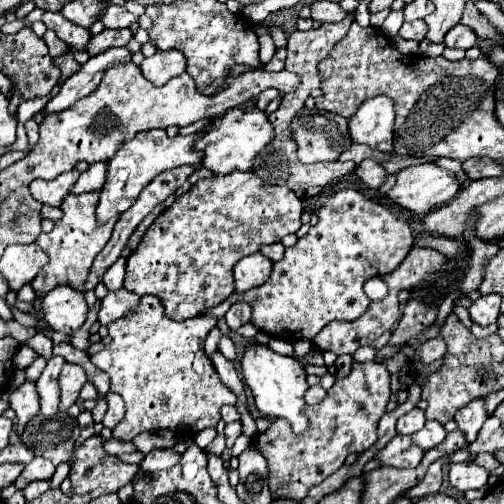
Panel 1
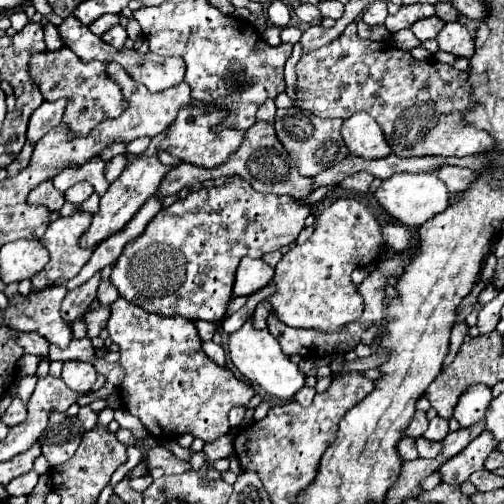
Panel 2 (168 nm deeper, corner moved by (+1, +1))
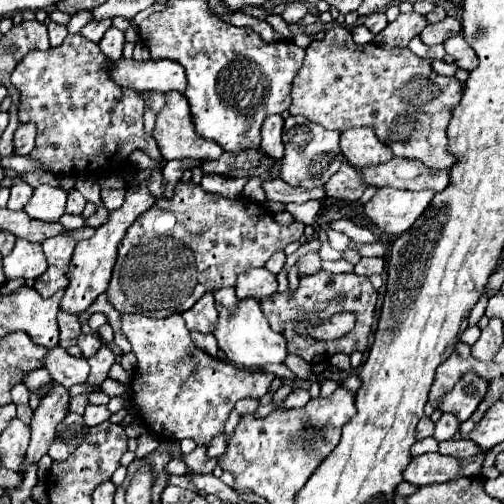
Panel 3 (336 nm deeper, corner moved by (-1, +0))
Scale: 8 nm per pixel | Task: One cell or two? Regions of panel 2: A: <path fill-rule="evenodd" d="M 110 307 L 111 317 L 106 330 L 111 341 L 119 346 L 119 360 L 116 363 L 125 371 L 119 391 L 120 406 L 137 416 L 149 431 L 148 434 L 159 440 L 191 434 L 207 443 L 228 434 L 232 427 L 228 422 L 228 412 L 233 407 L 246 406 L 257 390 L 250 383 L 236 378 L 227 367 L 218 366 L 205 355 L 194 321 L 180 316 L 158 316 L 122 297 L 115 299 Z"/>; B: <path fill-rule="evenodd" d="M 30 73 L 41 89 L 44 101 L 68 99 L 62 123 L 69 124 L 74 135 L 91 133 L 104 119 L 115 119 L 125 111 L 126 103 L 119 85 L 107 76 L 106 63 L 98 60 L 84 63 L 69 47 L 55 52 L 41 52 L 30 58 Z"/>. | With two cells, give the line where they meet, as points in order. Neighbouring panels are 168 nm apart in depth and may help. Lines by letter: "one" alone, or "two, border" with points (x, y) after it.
A: one
B: one

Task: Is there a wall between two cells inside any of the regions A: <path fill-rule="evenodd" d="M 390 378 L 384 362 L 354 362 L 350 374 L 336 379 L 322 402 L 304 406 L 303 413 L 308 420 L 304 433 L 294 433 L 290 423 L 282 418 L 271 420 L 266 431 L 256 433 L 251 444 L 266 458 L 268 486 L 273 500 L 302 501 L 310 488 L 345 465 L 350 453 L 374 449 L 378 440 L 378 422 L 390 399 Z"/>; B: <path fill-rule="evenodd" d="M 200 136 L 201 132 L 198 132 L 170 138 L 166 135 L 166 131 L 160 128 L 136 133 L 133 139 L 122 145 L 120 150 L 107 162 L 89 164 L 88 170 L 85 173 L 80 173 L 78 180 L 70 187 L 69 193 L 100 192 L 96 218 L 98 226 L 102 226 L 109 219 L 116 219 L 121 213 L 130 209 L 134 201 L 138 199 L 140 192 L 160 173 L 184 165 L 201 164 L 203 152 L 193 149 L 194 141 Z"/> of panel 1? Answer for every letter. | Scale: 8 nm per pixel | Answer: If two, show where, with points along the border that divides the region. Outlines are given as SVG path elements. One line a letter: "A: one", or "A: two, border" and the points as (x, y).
A: one
B: two, border (107, 162), (106, 180), (100, 191)

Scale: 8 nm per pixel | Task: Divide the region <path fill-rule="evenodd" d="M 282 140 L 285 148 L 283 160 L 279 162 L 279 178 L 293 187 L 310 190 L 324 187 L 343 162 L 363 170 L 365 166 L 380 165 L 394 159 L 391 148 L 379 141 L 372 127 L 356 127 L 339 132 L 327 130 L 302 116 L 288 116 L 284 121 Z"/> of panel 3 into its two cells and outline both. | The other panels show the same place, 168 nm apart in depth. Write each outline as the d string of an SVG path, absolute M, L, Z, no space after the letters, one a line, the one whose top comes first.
M288 116L284 121L282 140L285 148L283 160L279 162L279 178L293 187L310 190L324 187L333 174L337 173L345 156L341 154L340 132L327 130L302 116Z
M356 127L340 132L340 149L346 162L359 170L394 159L391 148L379 141L372 127Z

